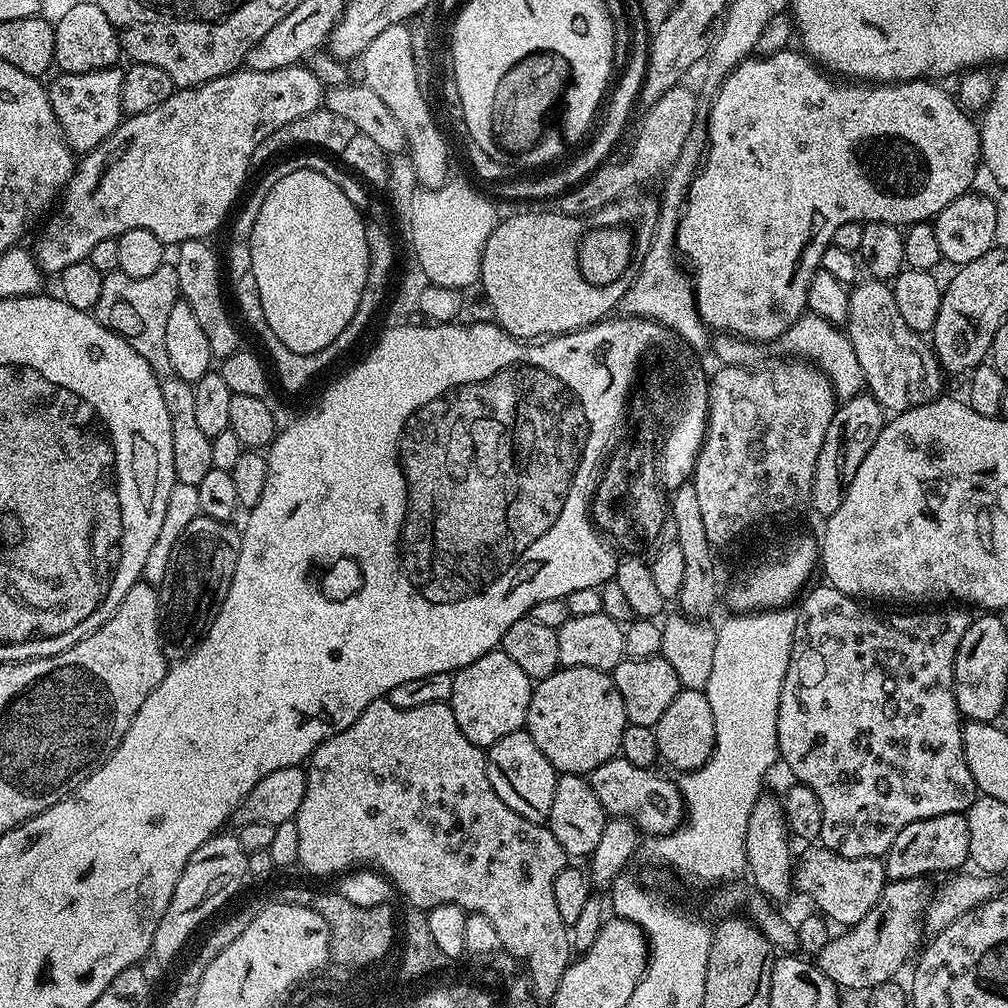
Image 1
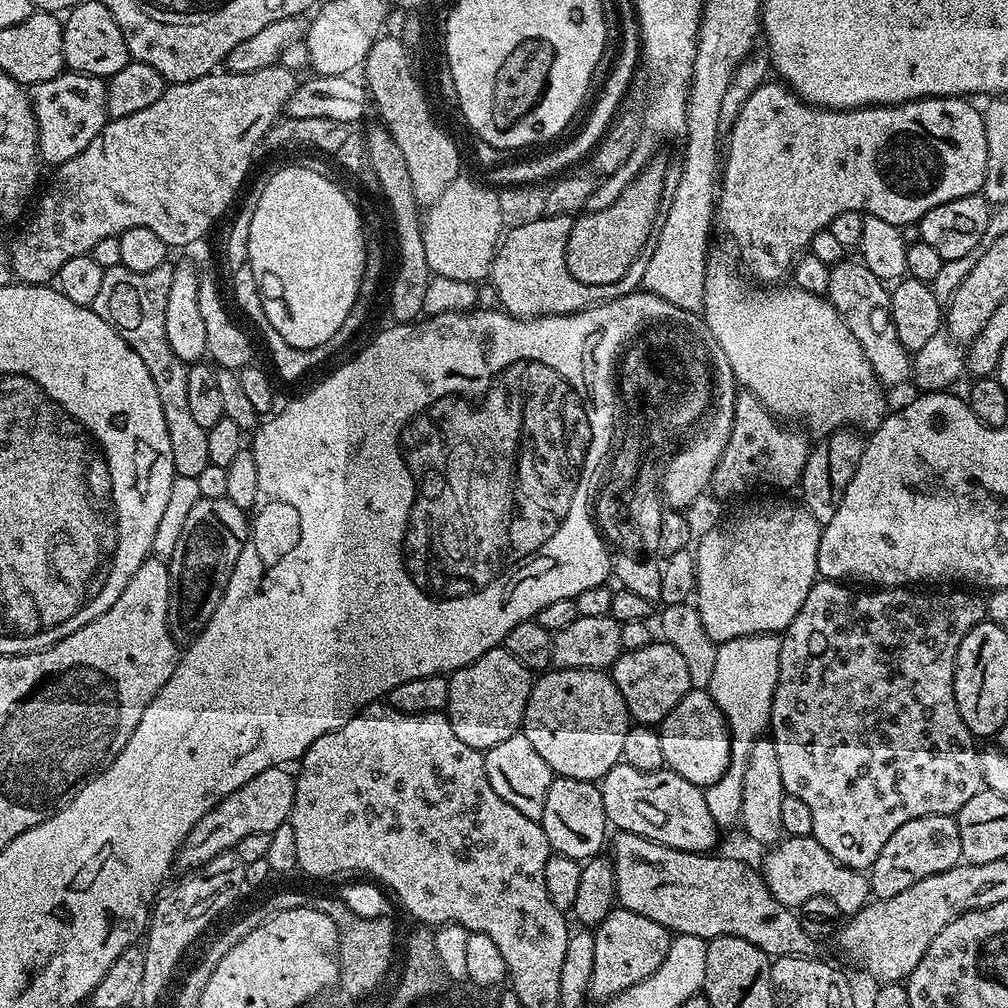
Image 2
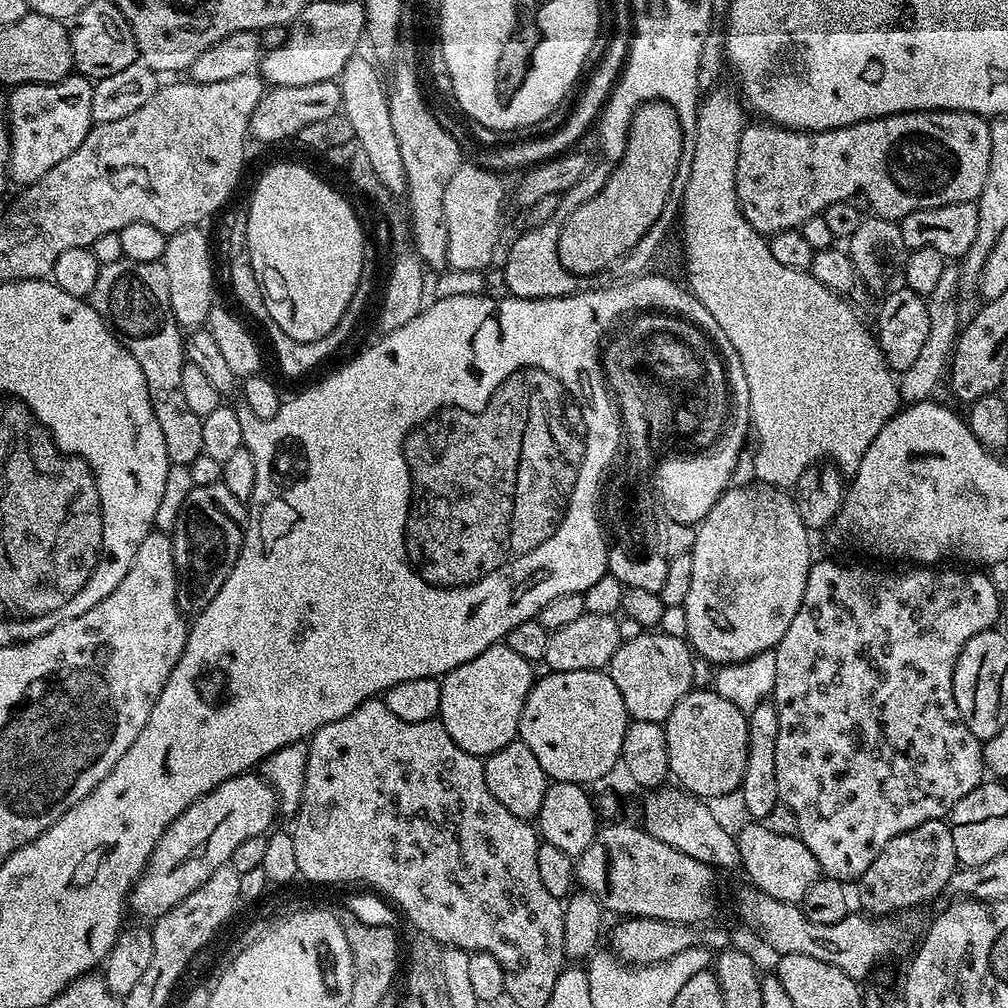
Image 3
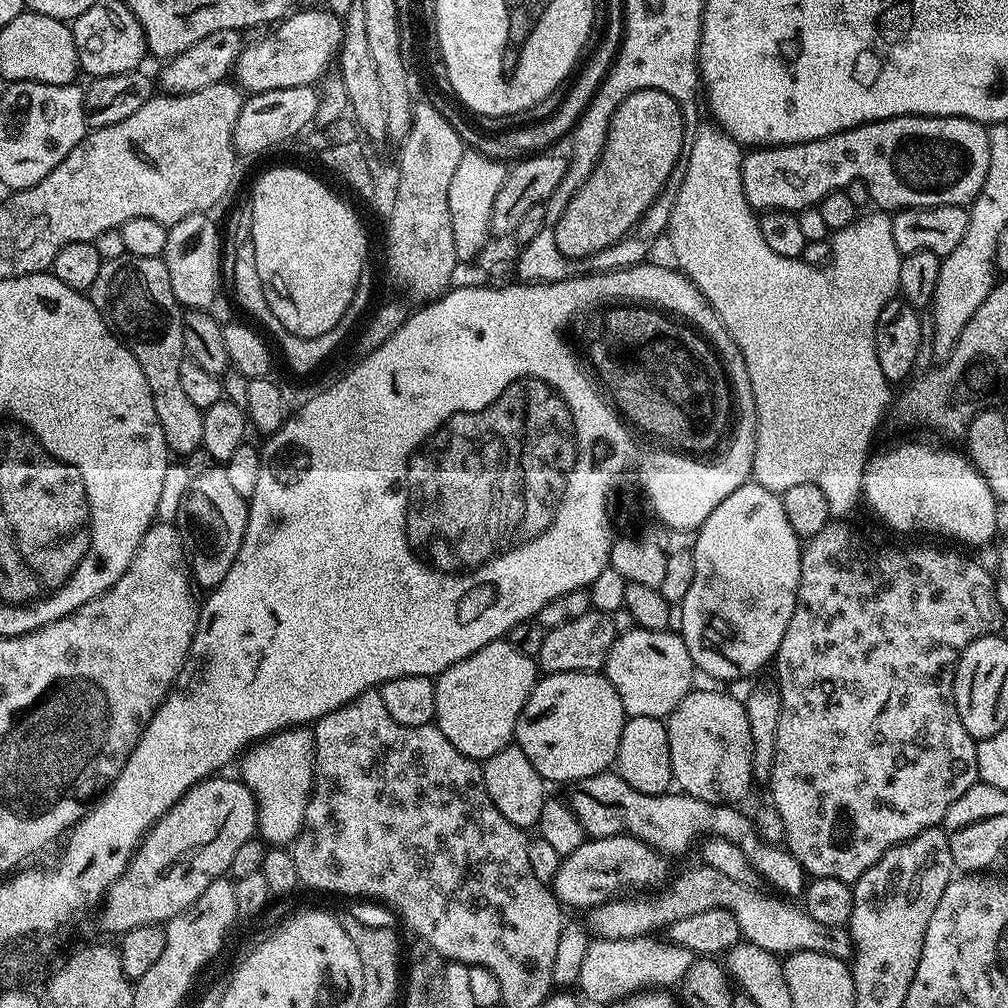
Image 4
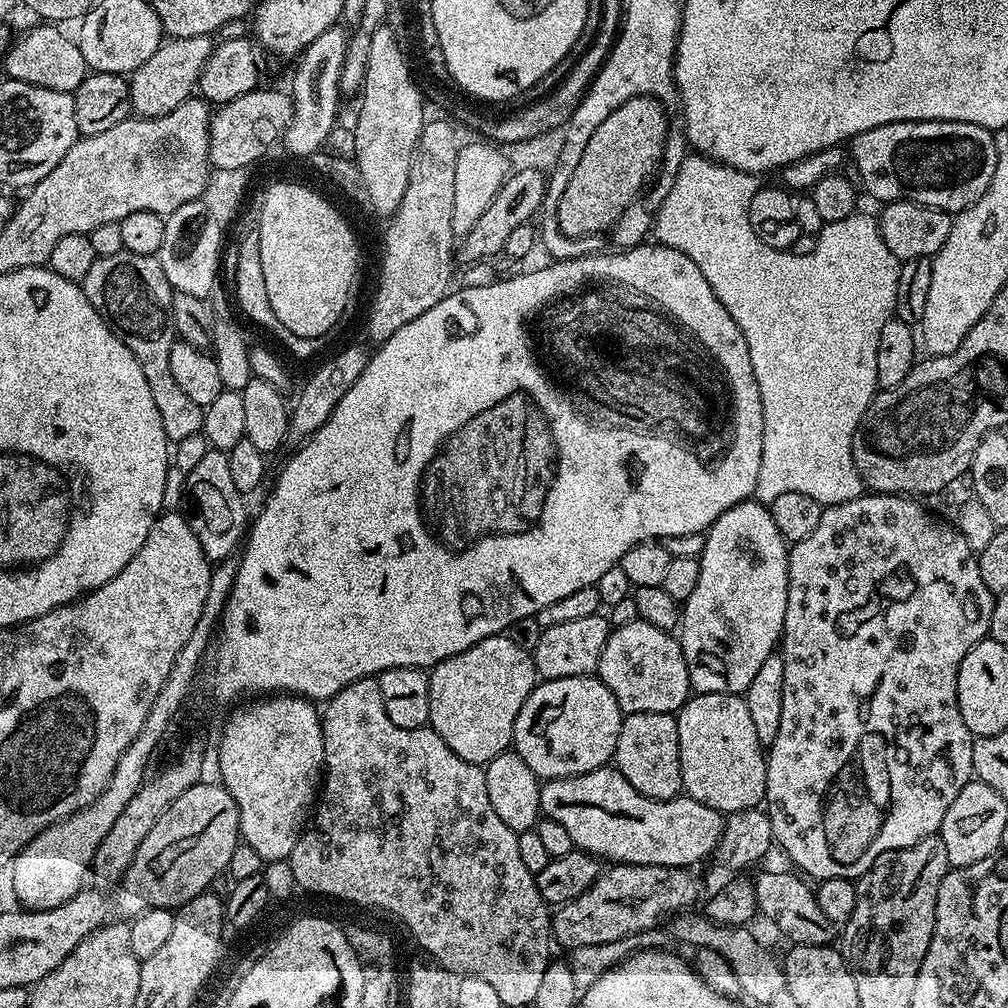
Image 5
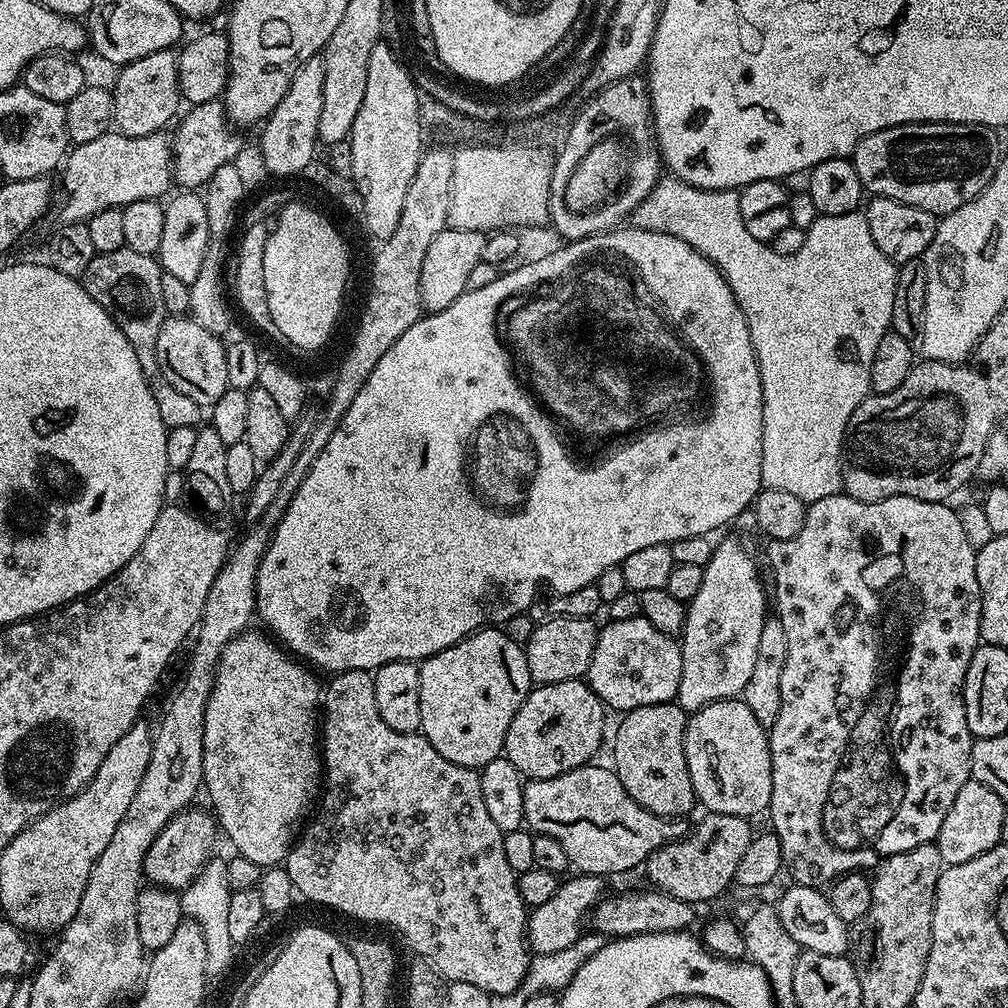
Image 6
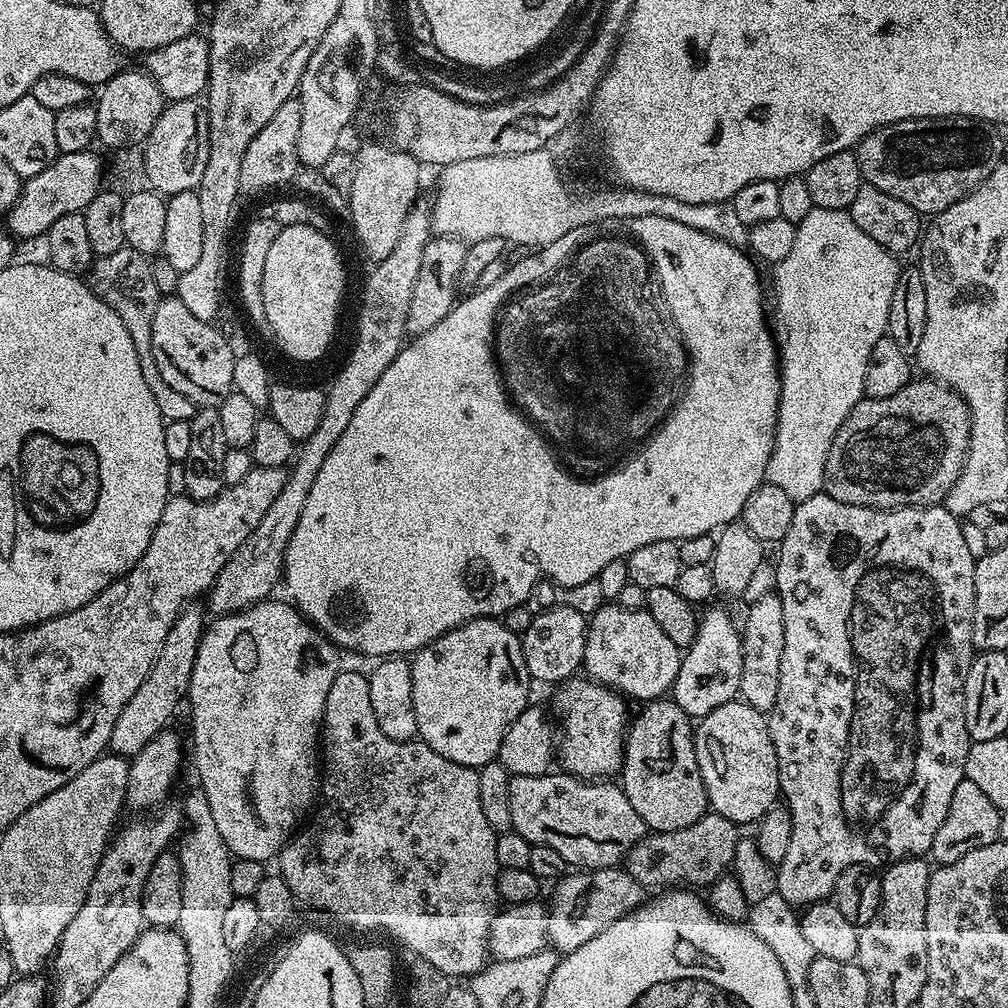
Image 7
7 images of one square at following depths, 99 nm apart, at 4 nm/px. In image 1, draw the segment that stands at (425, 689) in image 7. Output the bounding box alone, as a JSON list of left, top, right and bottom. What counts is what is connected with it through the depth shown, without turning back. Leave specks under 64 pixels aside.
[450,650,534,750]

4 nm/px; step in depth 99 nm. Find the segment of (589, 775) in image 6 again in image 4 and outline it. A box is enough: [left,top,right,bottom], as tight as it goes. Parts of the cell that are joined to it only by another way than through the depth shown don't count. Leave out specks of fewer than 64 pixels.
[566,770,806,897]

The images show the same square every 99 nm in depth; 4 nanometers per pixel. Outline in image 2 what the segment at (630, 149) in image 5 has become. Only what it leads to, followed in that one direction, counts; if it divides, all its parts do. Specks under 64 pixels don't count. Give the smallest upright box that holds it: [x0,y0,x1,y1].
[566,160,666,286]

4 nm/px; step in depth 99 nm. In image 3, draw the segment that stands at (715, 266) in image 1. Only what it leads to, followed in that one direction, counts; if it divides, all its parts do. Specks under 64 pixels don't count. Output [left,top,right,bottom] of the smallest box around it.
[736,112,990,234]

